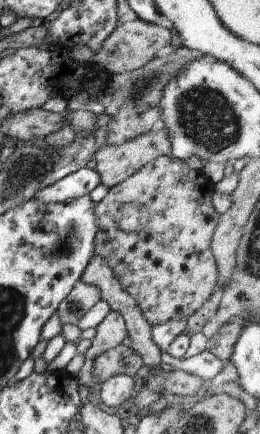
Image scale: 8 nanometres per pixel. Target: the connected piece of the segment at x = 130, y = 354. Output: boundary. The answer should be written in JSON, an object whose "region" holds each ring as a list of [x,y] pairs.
{"region":[[[123,344],[117,345],[106,353],[101,353],[93,362],[95,384],[121,373],[134,377],[137,370],[144,365],[141,355],[132,347]]]}

